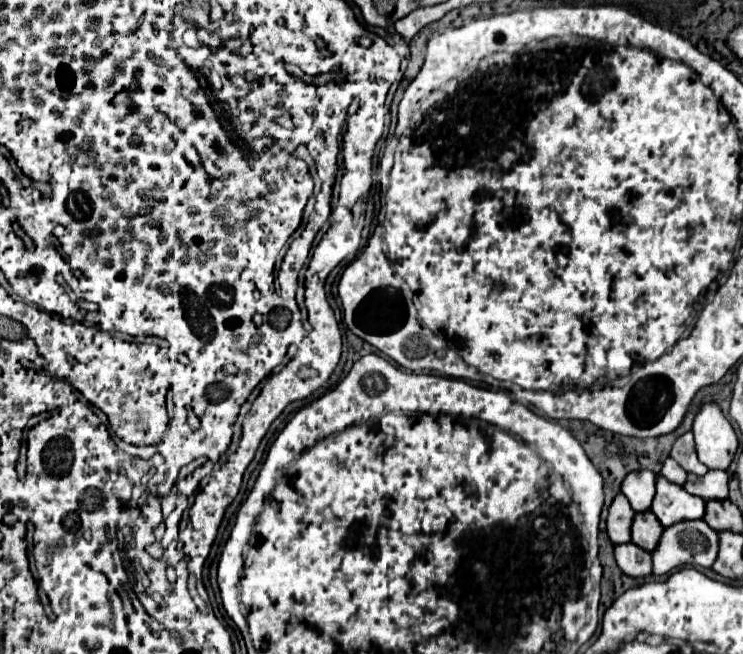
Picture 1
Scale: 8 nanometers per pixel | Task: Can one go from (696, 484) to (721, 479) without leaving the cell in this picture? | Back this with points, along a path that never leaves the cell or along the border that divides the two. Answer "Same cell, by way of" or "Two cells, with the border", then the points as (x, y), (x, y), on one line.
Same cell, by way of (708, 489)

